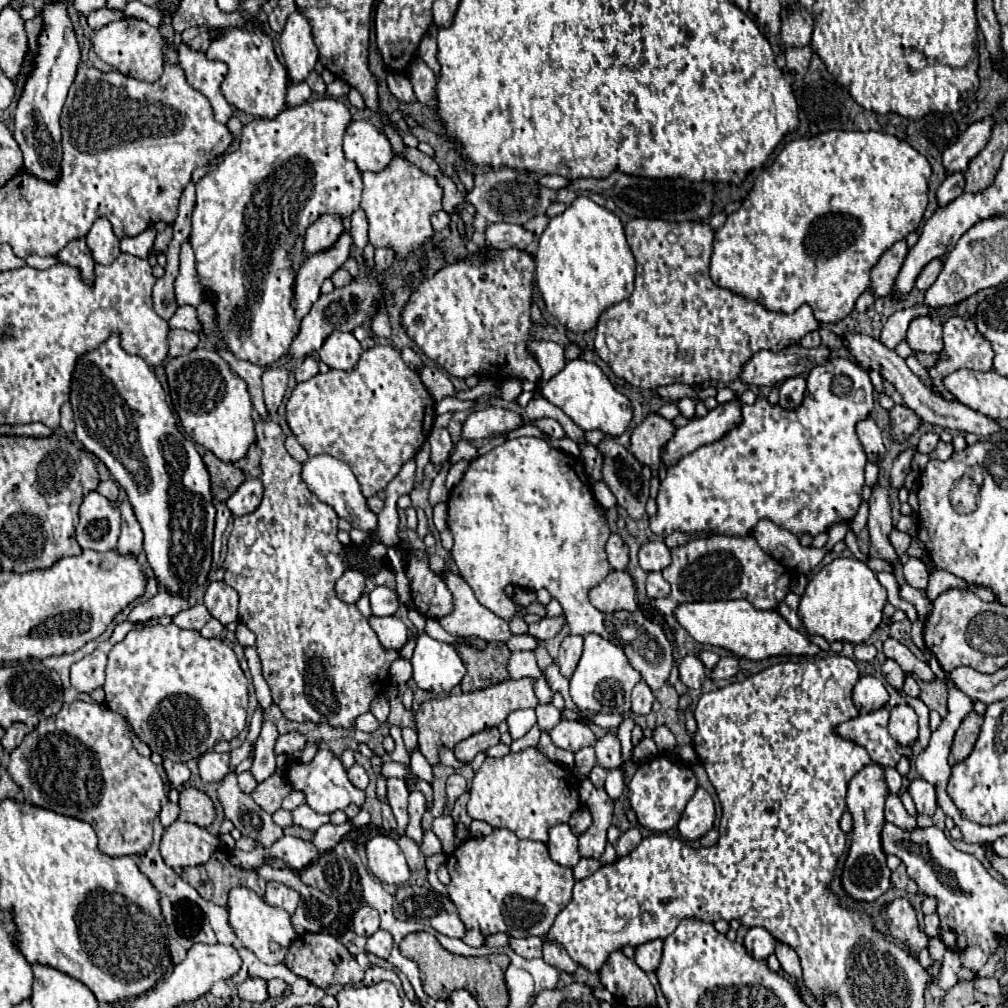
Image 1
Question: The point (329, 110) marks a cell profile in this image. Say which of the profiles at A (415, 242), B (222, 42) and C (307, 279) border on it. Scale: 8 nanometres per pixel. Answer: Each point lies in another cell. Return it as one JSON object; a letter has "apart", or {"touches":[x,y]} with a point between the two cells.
{"A":{"touches":[361,189]},"B":{"touches":[272,116]},"C":{"touches":[290,299]}}

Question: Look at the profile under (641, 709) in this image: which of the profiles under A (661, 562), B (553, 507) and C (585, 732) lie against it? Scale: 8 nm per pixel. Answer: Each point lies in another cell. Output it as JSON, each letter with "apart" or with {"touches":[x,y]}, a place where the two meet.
{"A":"apart","B":{"touches":[648,685]},"C":"apart"}

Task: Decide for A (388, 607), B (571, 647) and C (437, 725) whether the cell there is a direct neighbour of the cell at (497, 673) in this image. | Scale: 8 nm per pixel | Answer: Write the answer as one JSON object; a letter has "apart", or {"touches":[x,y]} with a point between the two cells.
{"A":"apart","B":"apart","C":{"touches":[496,683]}}

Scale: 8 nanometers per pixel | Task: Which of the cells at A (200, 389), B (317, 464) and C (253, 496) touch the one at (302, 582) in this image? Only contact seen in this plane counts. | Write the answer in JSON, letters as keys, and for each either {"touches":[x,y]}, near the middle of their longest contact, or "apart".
{"A":{"touches":[254,426]},"B":{"touches":[316,495]},"C":{"touches":[258,504]}}

